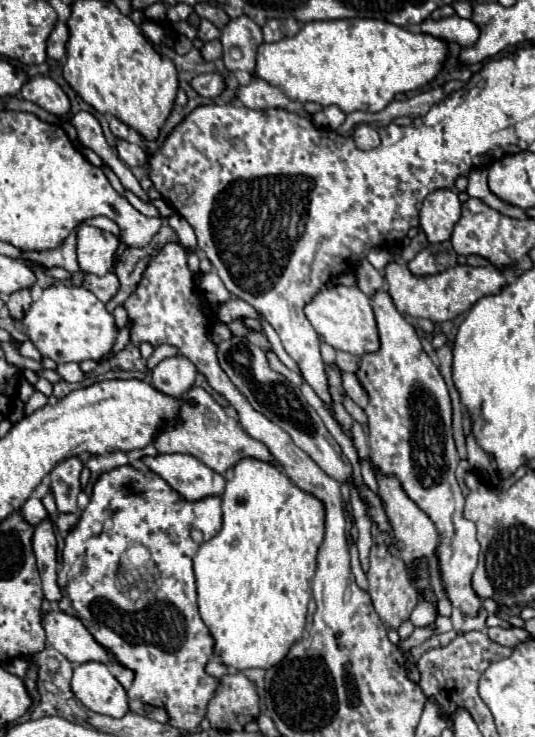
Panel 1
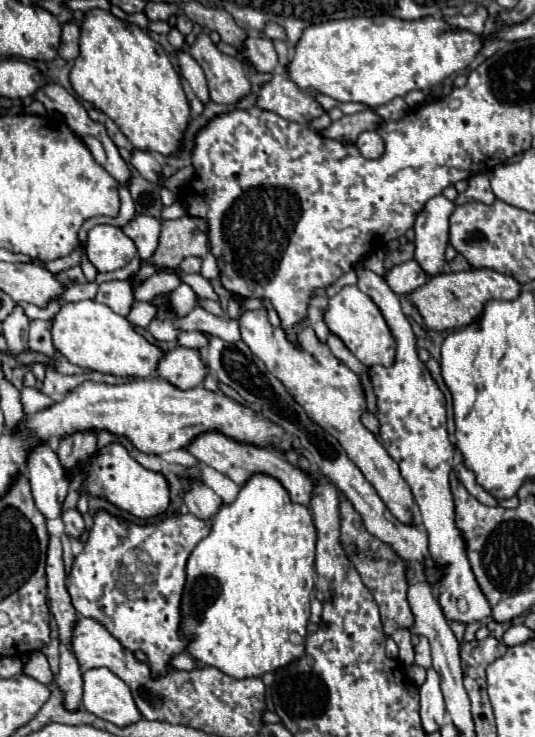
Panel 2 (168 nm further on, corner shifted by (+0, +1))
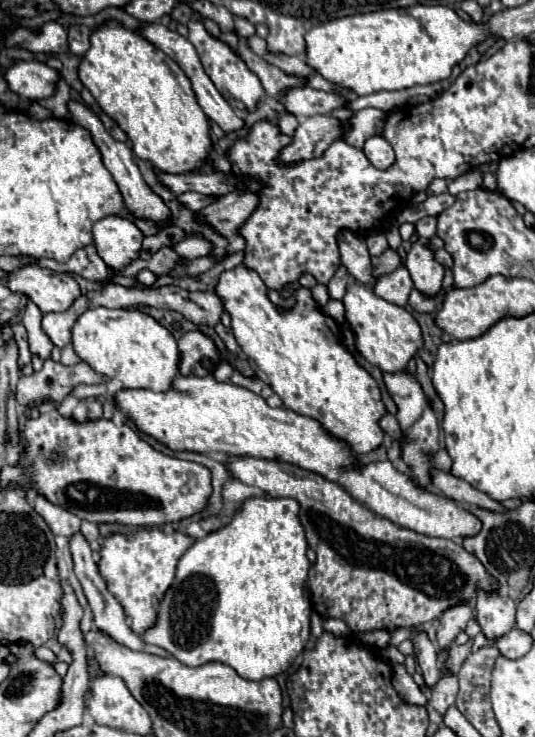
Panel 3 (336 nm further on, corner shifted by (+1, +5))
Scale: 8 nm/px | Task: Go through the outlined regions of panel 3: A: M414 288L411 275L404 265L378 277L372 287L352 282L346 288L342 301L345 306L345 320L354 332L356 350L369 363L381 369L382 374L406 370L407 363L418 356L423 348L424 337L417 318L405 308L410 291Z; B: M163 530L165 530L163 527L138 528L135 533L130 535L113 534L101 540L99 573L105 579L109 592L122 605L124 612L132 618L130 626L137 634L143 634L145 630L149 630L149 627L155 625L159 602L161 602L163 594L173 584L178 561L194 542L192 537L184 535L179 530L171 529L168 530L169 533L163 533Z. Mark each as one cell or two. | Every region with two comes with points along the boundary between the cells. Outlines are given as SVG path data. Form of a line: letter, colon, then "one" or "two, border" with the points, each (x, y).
A: two, border (371, 287), (377, 295), (404, 307)
B: one

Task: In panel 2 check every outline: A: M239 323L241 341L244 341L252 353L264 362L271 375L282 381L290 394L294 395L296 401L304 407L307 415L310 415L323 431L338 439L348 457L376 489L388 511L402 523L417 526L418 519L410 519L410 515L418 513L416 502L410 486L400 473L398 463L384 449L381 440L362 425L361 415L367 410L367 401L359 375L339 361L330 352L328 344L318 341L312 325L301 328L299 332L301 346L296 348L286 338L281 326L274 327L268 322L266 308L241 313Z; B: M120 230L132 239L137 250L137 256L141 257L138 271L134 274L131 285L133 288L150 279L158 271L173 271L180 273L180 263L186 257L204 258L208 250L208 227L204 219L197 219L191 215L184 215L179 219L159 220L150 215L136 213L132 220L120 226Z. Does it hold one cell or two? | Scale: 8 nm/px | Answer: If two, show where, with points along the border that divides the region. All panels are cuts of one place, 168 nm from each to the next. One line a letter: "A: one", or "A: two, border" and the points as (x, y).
A: one
B: two, border (161, 220), (157, 245), (149, 257), (141, 259)

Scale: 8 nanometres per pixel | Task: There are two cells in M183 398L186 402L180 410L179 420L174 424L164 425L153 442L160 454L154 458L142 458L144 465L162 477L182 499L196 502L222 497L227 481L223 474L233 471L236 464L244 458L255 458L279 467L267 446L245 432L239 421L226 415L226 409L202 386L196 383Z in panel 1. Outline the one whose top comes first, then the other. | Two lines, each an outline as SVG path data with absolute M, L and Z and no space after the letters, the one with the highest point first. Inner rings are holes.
M196 383L183 397L186 402L182 405L179 420L174 424L164 425L153 442L157 451L162 454L186 454L194 456L212 468L214 472L223 475L227 471L233 471L236 464L244 458L255 458L262 462L269 462L279 467L278 462L270 454L267 446L255 440L245 432L239 421L226 415L226 409L212 398L202 386Z
M162 454L142 458L144 465L189 502L222 497L226 487L223 475L214 472L194 456Z

